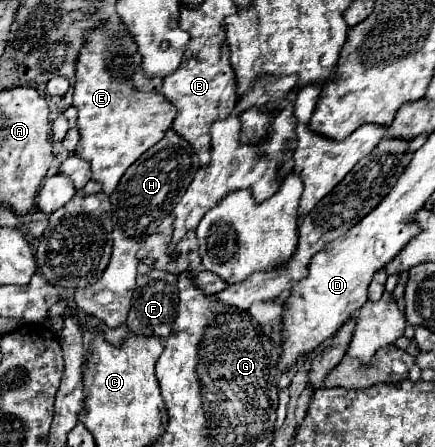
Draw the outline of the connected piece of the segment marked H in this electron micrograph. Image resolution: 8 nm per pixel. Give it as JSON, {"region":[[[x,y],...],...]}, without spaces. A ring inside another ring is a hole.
{"region":[[[169,129],[159,143],[155,143],[145,155],[141,155],[121,177],[115,193],[111,193],[113,205],[113,253],[109,265],[101,279],[93,285],[75,291],[75,303],[81,311],[95,315],[107,327],[119,327],[125,323],[131,297],[135,293],[135,275],[137,275],[137,251],[143,241],[157,229],[157,225],[173,211],[177,201],[183,197],[193,175],[199,169],[199,159],[193,153],[191,145]]]}

